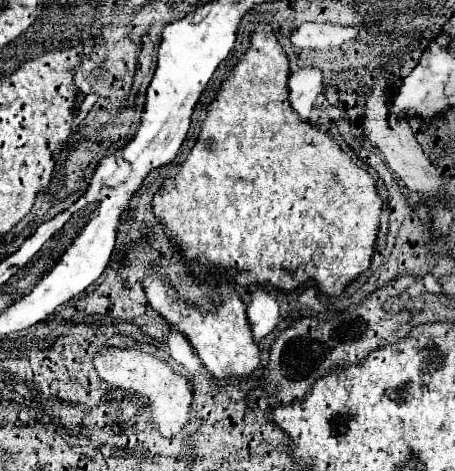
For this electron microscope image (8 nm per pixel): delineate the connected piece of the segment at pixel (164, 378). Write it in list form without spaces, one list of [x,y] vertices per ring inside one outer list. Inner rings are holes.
[[[103,346],[93,354],[93,366],[97,374],[107,380],[109,384],[123,388],[127,392],[139,394],[149,400],[153,408],[153,424],[163,436],[177,436],[183,426],[189,422],[189,404],[191,404],[191,388],[185,376],[181,376],[175,368],[171,368],[167,362],[163,362],[155,354],[145,354],[141,350],[127,350],[119,346]]]

